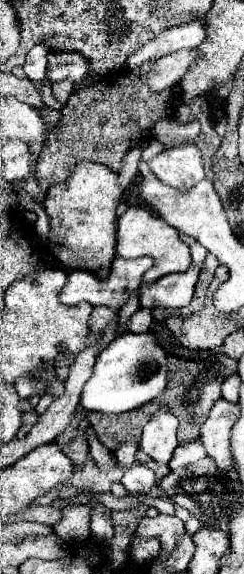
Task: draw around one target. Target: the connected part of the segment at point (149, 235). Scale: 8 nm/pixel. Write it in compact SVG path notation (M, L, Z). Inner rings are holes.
M129 207L117 221L117 253L125 259L131 257L143 257L149 255L153 257L155 265L143 275L145 283L153 283L163 275L169 273L179 273L179 271L187 271L191 265L191 253L189 247L179 239L177 229L173 229L171 225L167 225L155 211L143 209L143 207Z

